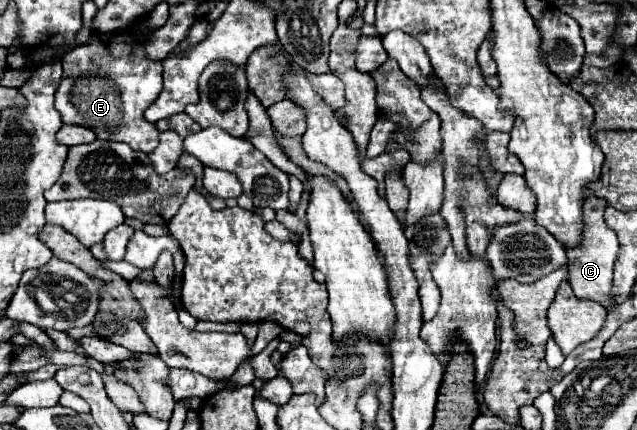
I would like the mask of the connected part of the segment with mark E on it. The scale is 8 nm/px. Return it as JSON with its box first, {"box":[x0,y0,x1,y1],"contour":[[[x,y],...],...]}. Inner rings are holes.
{"box":[56,32,162,154],"contour":[[[92,32],[92,44],[80,46],[72,52],[66,52],[62,56],[62,82],[56,90],[56,110],[62,116],[64,124],[78,124],[90,128],[96,138],[100,140],[114,140],[114,142],[126,142],[132,150],[140,150],[150,154],[158,146],[158,130],[154,124],[144,120],[144,110],[158,98],[162,92],[162,64],[154,64],[142,56],[142,44],[120,44],[118,48],[110,44],[110,34],[98,34]],[[112,62],[120,62],[120,68],[116,70]]]}

